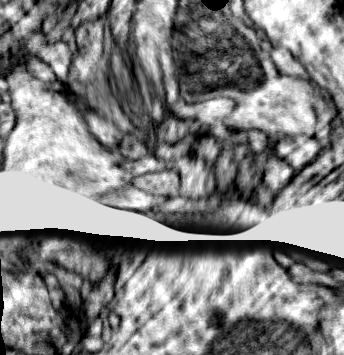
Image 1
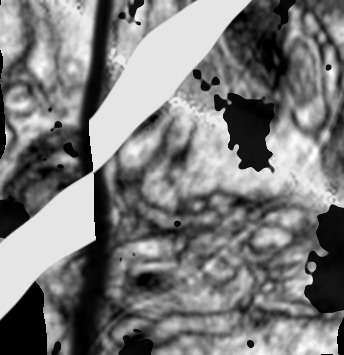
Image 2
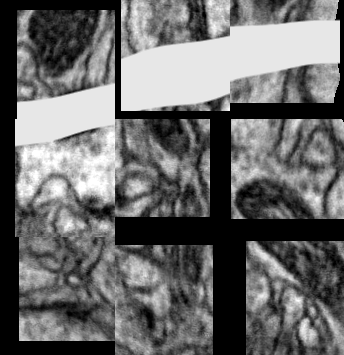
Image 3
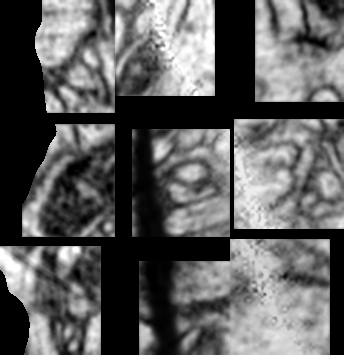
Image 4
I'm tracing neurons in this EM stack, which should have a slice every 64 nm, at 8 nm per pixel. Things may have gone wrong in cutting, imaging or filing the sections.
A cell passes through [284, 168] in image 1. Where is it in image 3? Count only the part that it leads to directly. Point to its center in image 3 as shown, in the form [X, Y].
[82, 240]

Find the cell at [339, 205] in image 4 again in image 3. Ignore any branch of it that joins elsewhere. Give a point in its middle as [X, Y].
[48, 261]

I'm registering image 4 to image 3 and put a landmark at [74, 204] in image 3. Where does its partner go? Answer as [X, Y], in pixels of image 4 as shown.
[277, 130]

